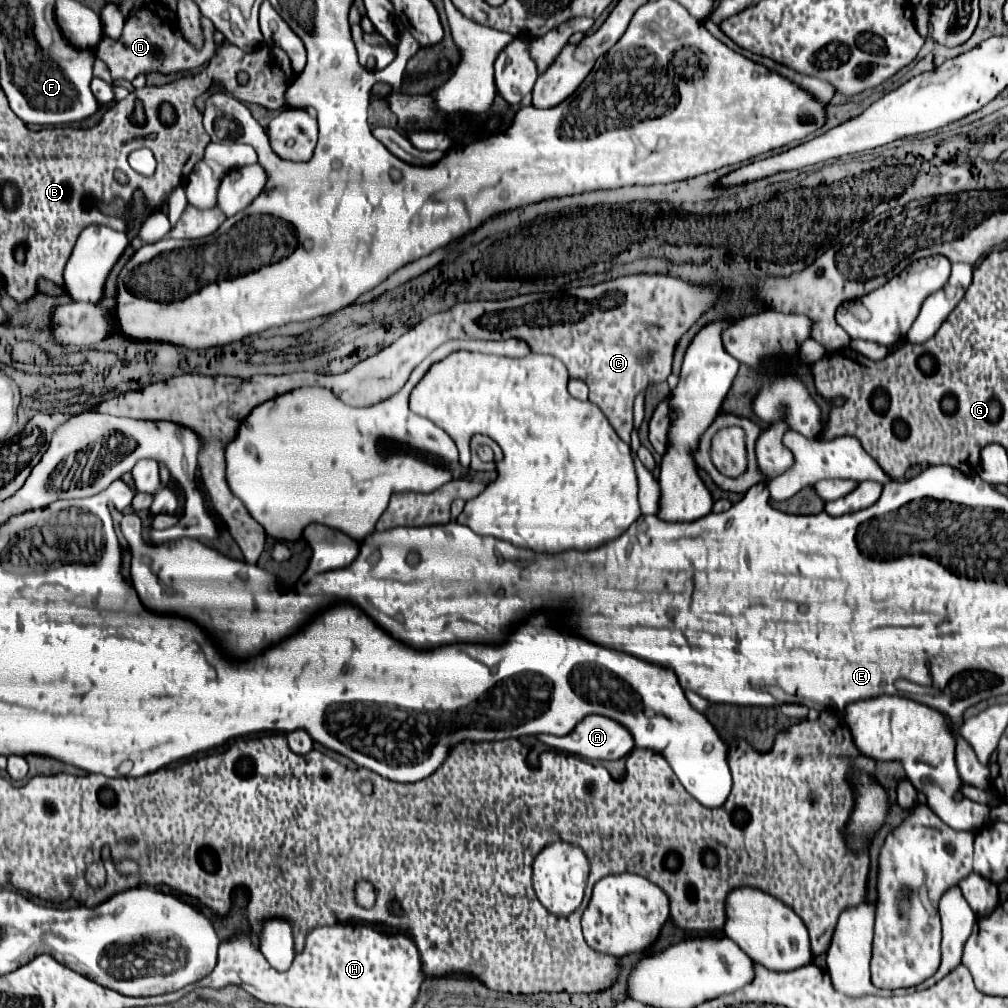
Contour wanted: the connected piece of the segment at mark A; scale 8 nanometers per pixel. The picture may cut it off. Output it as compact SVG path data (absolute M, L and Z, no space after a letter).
M587 715L569 735L538 734L537 739L553 749L569 751L585 759L621 759L635 747L633 735L619 723L603 715Z

